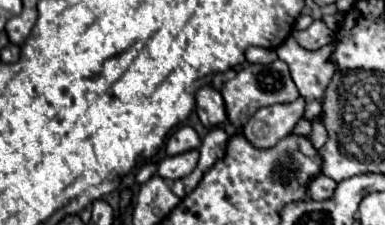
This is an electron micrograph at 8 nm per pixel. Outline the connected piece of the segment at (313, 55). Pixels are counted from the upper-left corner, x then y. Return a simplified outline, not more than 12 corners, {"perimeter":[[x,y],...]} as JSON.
{"perimeter":[[291,36],[277,48],[307,102],[335,74],[335,42],[303,50]]}

